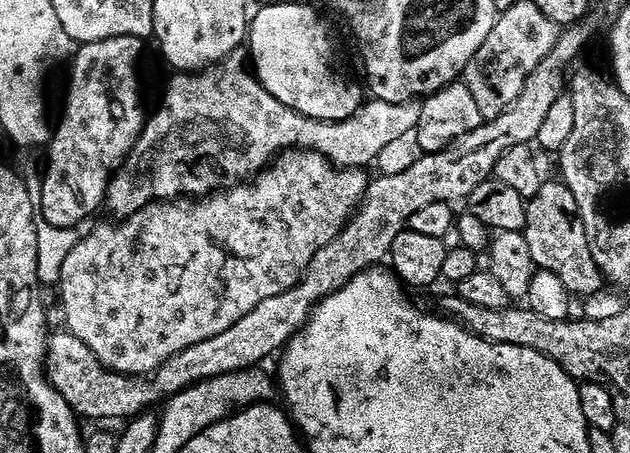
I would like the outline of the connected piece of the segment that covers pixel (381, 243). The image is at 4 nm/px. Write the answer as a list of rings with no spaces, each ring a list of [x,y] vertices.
[[[585,17],[578,23],[569,23],[557,34],[554,49],[550,49],[550,53],[542,57],[538,65],[534,65],[534,73],[526,77],[522,93],[518,93],[516,100],[505,111],[498,113],[498,117],[481,122],[480,126],[440,151],[421,153],[414,165],[402,173],[377,174],[376,179],[369,182],[361,204],[334,241],[328,242],[315,253],[300,280],[290,289],[266,297],[228,329],[180,350],[148,376],[111,371],[98,361],[97,355],[88,345],[67,329],[51,332],[45,355],[48,382],[81,418],[129,419],[145,412],[156,401],[169,399],[202,380],[221,376],[222,373],[245,371],[261,364],[262,359],[281,350],[293,333],[308,322],[313,308],[321,300],[344,287],[360,271],[381,264],[389,256],[396,235],[407,228],[411,213],[433,201],[447,203],[456,199],[467,200],[470,192],[478,189],[478,185],[482,185],[482,181],[495,172],[496,162],[510,148],[523,143],[531,144],[535,140],[538,128],[553,102],[565,94],[570,68],[577,62],[575,59],[583,53],[584,46],[591,41],[596,31],[590,20]]]

